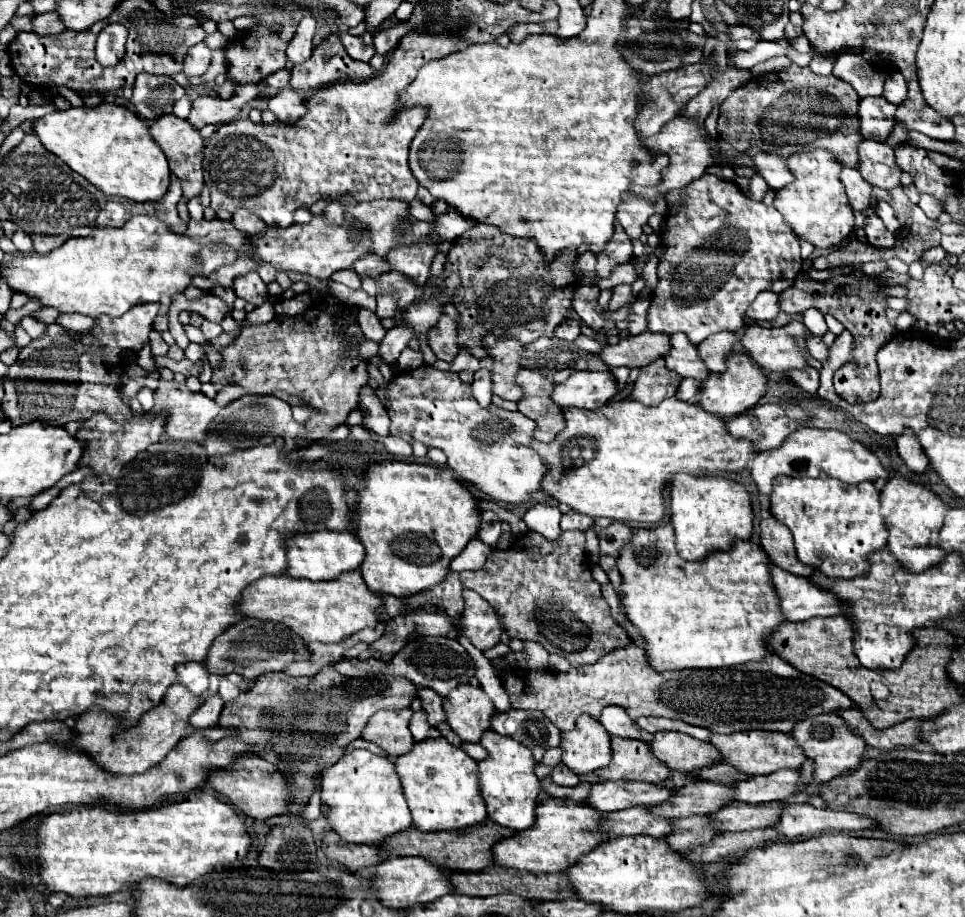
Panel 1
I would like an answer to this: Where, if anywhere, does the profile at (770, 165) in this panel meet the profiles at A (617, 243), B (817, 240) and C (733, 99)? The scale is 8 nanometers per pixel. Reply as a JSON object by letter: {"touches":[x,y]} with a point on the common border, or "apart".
{"A":"apart","B":{"touches":[790,173]},"C":{"touches":[772,154]}}

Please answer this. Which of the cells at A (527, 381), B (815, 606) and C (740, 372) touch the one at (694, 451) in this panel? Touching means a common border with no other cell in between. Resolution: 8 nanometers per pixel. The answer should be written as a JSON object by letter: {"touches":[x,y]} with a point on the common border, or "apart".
{"A":{"touches":[557,433]},"B":"apart","C":{"touches":[708,412]}}

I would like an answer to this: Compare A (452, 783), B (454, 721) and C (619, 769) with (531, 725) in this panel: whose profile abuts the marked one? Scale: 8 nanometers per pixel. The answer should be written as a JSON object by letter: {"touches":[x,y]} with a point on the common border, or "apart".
{"A":"apart","B":{"touches":[490,718]},"C":"apart"}

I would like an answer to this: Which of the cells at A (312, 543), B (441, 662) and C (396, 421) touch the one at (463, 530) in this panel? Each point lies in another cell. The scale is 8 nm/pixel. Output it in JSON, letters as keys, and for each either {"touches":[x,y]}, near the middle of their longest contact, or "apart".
{"A":{"touches":[363,548]},"B":"apart","C":{"touches":[454,475]}}

